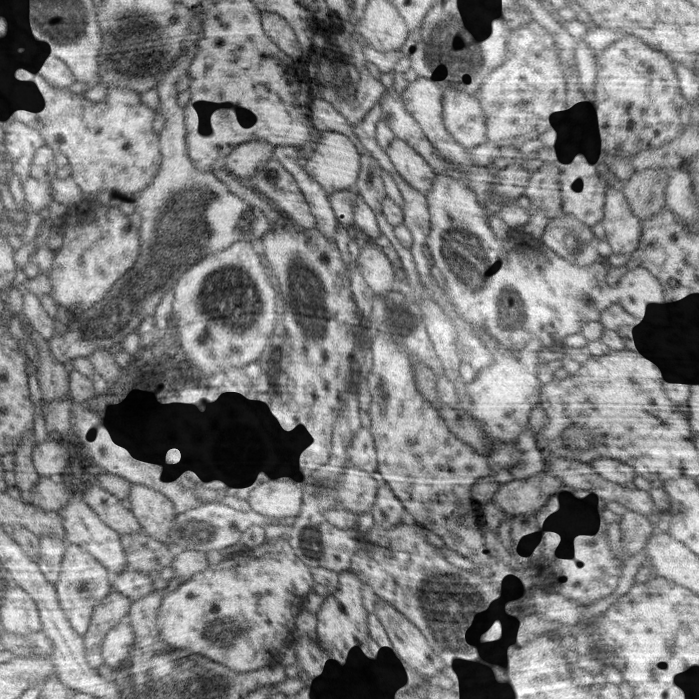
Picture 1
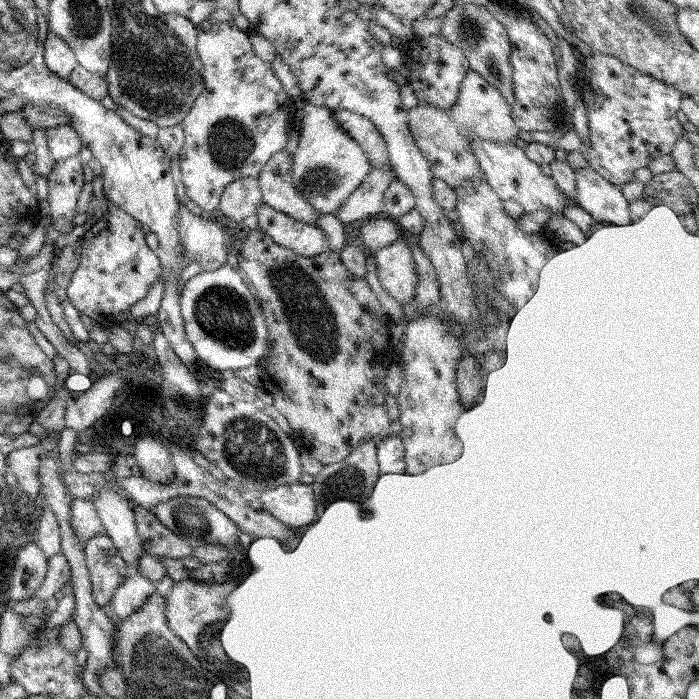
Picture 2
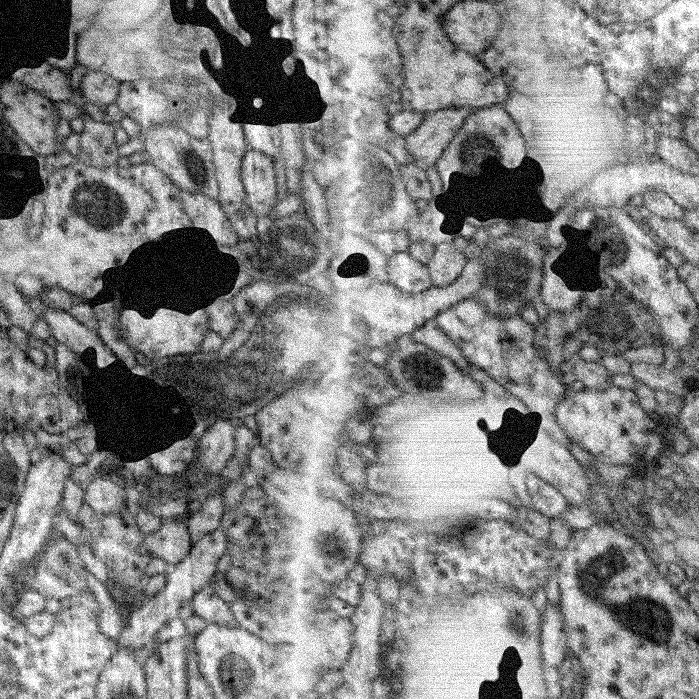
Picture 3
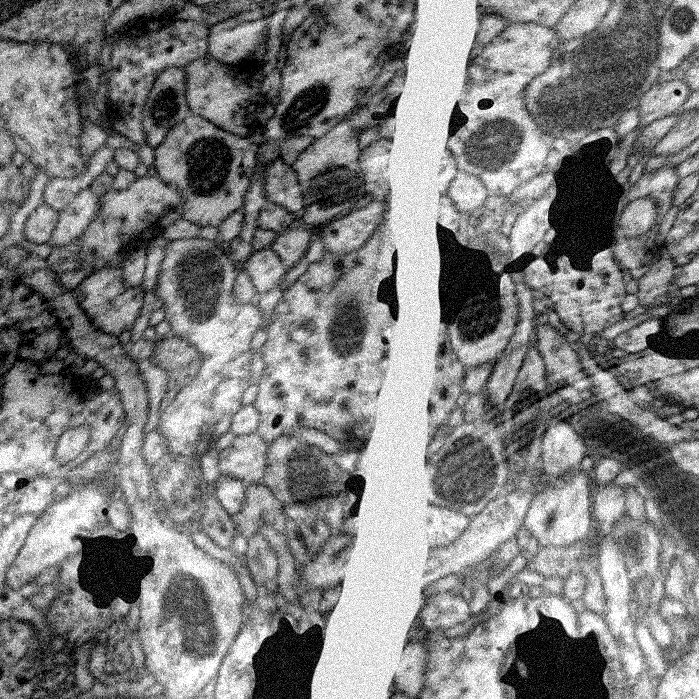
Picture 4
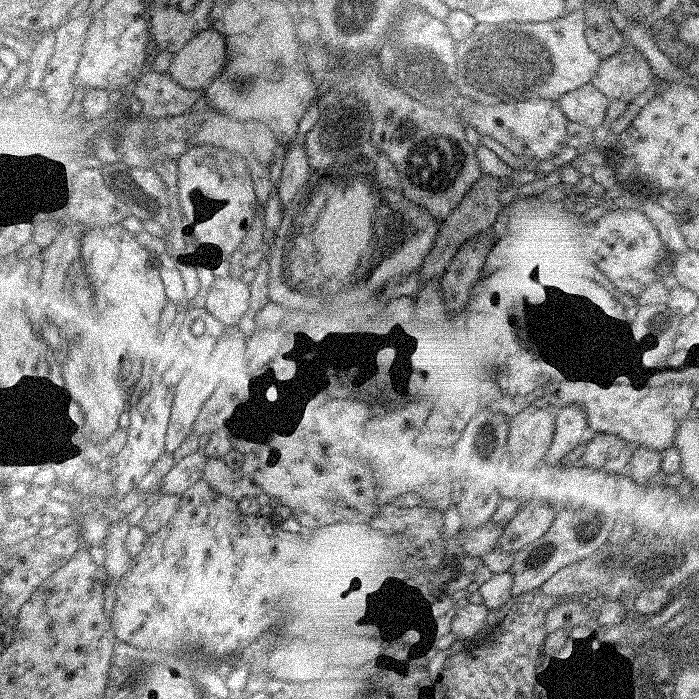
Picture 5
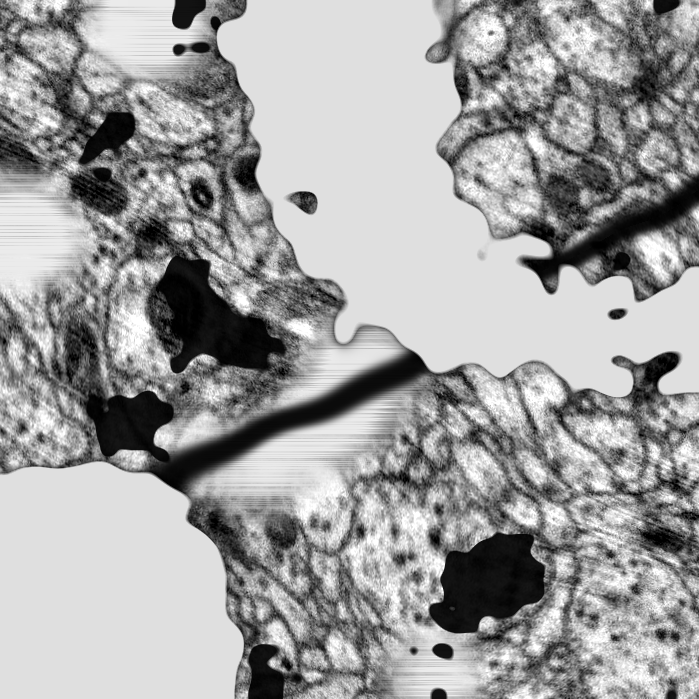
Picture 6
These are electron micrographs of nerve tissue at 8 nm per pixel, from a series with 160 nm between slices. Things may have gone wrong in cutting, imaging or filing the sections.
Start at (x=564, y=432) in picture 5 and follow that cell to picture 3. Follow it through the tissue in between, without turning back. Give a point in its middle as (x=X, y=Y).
(x=64, y=329)

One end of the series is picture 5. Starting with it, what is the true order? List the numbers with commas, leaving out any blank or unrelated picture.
5, 6, 3, 4, 2, 1

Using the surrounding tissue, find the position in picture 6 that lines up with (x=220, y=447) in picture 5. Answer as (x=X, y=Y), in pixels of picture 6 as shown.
(x=433, y=395)

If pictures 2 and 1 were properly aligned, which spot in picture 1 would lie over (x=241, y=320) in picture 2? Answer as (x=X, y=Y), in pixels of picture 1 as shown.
(x=251, y=297)

